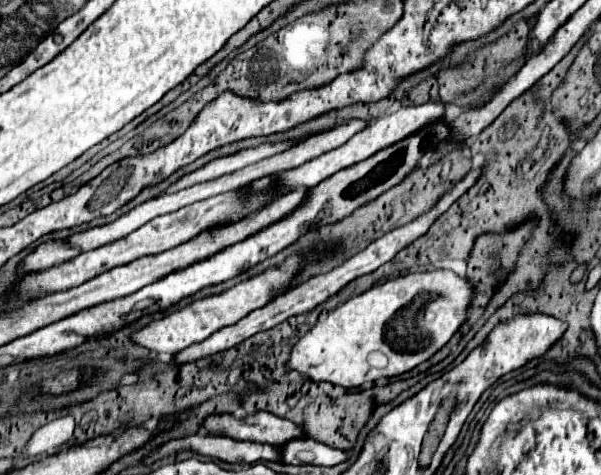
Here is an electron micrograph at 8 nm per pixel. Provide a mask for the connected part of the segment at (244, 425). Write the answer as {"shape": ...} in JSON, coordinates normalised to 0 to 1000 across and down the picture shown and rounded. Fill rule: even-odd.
{"shape":[[[431,865],[408,882],[351,874],[341,886],[341,903],[358,916],[381,916],[388,924],[434,928],[448,937],[474,937],[474,928],[488,928],[488,920],[504,920],[504,903],[498,903],[491,891],[444,865]]]}

